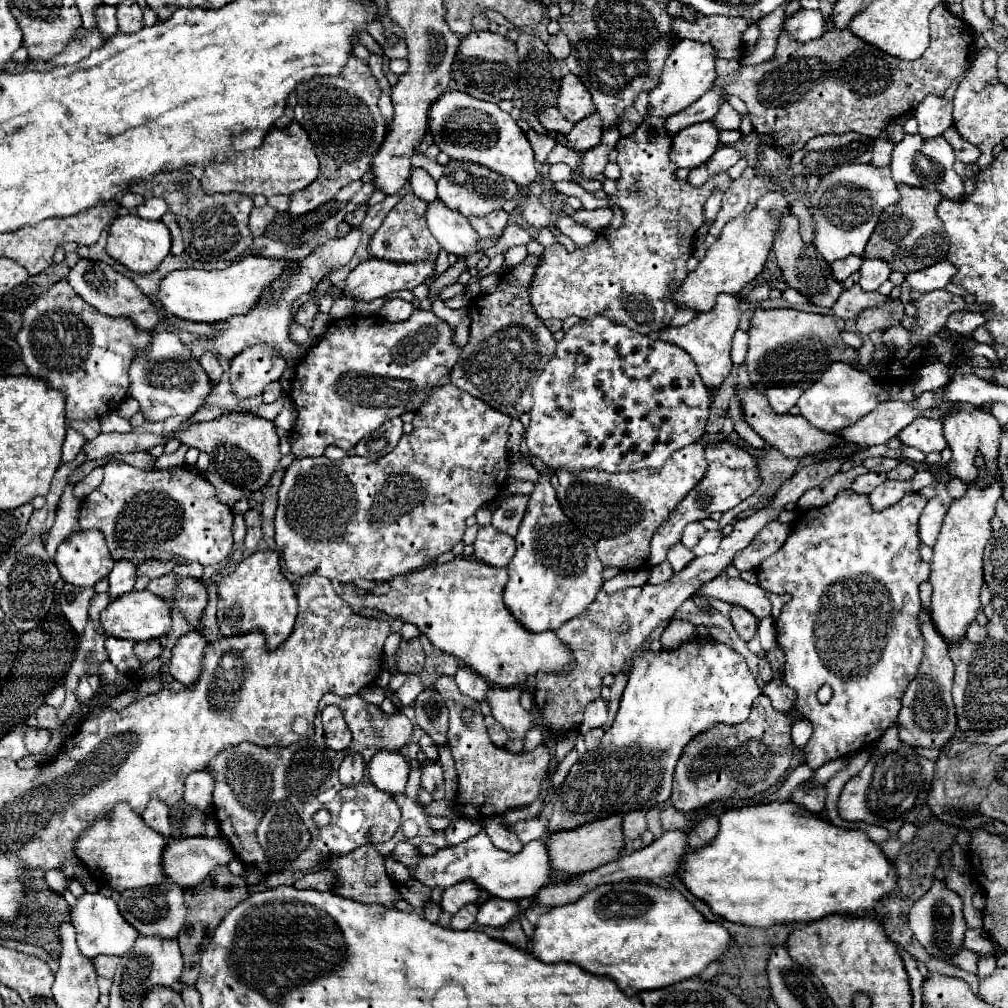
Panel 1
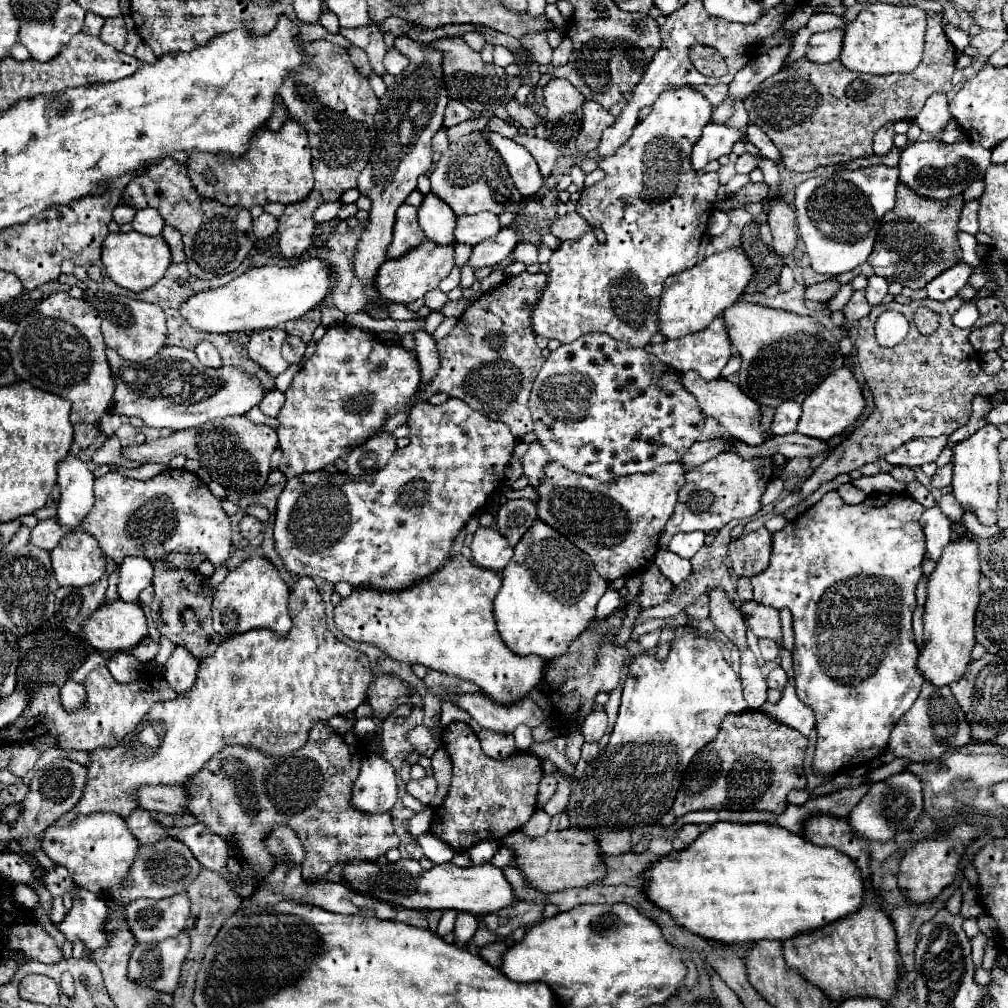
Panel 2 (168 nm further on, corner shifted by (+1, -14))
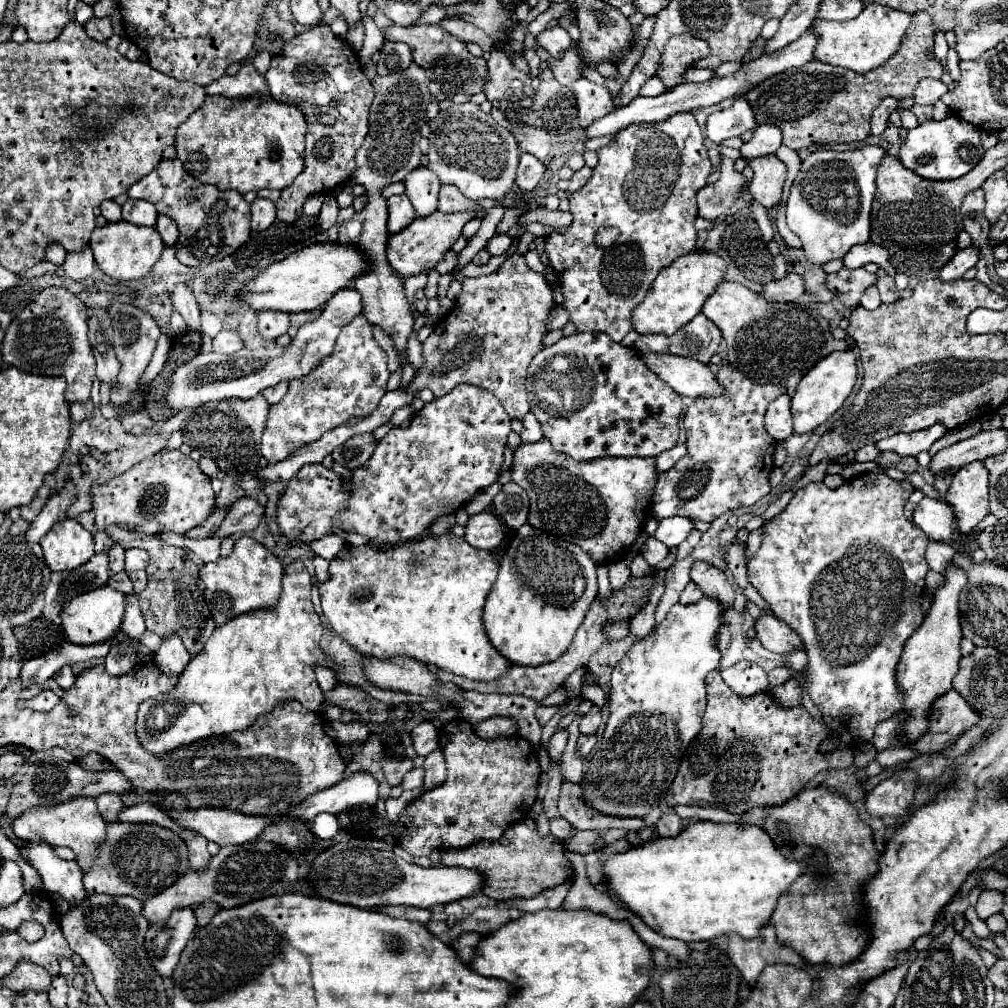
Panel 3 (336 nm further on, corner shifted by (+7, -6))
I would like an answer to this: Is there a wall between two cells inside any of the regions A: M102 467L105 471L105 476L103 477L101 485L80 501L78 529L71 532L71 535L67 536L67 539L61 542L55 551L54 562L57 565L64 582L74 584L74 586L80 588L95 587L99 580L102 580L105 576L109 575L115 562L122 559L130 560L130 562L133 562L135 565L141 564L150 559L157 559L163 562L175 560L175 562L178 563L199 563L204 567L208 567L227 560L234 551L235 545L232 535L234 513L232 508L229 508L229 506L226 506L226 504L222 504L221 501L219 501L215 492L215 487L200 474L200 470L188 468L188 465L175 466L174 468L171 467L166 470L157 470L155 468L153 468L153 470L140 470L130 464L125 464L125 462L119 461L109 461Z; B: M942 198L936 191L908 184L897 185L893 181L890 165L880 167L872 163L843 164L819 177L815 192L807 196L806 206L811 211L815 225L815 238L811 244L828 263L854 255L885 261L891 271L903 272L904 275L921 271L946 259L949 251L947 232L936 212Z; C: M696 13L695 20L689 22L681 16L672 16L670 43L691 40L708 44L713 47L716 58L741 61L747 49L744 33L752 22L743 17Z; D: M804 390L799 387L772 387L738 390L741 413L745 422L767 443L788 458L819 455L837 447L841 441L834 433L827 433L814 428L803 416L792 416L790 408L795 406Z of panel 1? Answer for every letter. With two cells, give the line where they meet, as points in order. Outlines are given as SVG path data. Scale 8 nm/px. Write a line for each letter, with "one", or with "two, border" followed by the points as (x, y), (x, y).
A: two, border (78, 529), (98, 529), (105, 538), (110, 555), (116, 560)
B: two, border (898, 185), (898, 199), (880, 214), (874, 229), (866, 241), (862, 255)
C: one
D: two, border (763, 390), (768, 404), (777, 413), (788, 413)

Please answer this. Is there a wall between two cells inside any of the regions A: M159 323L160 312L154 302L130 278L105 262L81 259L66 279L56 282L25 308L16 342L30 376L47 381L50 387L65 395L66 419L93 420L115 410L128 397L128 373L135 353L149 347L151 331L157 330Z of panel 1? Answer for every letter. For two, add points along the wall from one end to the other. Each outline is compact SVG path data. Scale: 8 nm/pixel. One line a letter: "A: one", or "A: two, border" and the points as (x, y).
A: two, border (66, 278), (72, 289), (99, 311), (107, 315), (126, 318), (139, 331), (150, 332)

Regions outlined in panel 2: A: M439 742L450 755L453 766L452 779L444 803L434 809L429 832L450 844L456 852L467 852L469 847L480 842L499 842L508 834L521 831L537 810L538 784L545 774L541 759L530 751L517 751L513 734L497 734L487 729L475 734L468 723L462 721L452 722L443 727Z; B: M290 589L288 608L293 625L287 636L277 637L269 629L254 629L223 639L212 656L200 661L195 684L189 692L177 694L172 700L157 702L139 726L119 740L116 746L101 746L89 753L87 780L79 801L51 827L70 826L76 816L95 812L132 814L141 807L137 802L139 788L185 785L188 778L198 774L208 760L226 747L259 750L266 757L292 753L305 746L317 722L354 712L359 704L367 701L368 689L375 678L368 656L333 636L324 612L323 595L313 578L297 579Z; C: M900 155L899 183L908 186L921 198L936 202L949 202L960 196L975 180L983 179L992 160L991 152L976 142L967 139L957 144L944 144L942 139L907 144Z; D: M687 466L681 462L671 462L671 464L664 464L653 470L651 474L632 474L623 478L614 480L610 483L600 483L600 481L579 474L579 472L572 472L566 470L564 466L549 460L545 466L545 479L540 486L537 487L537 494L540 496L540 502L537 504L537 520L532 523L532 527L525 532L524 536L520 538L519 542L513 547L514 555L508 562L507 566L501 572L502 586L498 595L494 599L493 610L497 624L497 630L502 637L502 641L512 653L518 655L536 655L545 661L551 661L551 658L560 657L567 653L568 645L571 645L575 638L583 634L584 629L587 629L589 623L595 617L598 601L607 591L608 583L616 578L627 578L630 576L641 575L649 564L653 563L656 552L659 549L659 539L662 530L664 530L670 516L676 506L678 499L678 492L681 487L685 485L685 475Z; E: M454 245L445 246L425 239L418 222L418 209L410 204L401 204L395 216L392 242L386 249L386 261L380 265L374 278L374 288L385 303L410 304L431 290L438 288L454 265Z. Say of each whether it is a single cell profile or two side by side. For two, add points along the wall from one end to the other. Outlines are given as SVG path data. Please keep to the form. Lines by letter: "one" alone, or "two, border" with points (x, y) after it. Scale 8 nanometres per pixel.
A: two, border (477, 734), (481, 749), (490, 757), (503, 759), (516, 751)
B: one
C: one
D: two, border (537, 518), (543, 519), (582, 549), (589, 556), (597, 573), (608, 582)
E: two, border (425, 239), (399, 258), (386, 259)

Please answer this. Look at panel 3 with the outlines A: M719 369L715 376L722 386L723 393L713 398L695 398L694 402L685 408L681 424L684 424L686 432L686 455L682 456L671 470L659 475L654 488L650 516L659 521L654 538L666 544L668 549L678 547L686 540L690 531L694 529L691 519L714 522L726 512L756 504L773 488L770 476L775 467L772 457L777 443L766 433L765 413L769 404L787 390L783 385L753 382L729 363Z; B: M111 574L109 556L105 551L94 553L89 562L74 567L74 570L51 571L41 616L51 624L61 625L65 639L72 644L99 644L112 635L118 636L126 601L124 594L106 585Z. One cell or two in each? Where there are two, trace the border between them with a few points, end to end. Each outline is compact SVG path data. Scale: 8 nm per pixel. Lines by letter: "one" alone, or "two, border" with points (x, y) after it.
A: two, border (690, 519), (685, 516), (673, 515), (664, 517), (659, 521)
B: two, border (105, 585), (95, 587), (70, 599), (61, 608), (59, 614), (61, 624)

